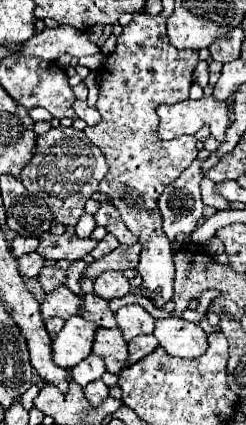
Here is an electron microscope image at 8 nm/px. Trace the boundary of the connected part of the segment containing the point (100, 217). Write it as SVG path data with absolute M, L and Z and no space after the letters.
M104 202L100 206L100 210L94 214L94 218L96 218L96 224L104 226L108 232L112 232L118 238L120 244L128 244L130 246L130 244L138 242L138 238L124 226L124 222L120 218L120 212L112 204Z

